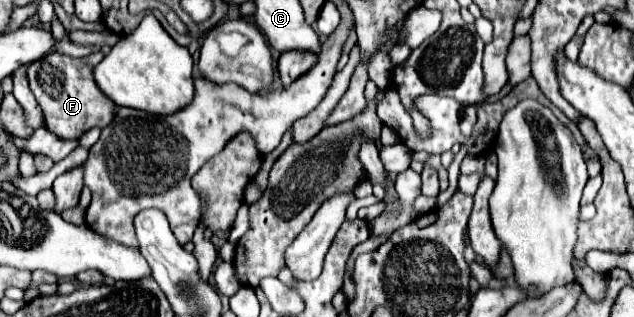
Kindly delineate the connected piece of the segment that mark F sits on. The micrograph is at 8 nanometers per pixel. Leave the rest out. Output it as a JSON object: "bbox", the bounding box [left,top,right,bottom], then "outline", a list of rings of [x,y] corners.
{"bbox":[28,53,116,139],"outline":[[[50,53],[42,61],[34,61],[28,67],[30,89],[42,107],[44,125],[60,139],[80,139],[92,127],[106,127],[114,119],[116,105],[110,101],[96,85],[92,77],[92,67],[102,59],[102,53],[92,53],[80,59],[62,53]]]}

